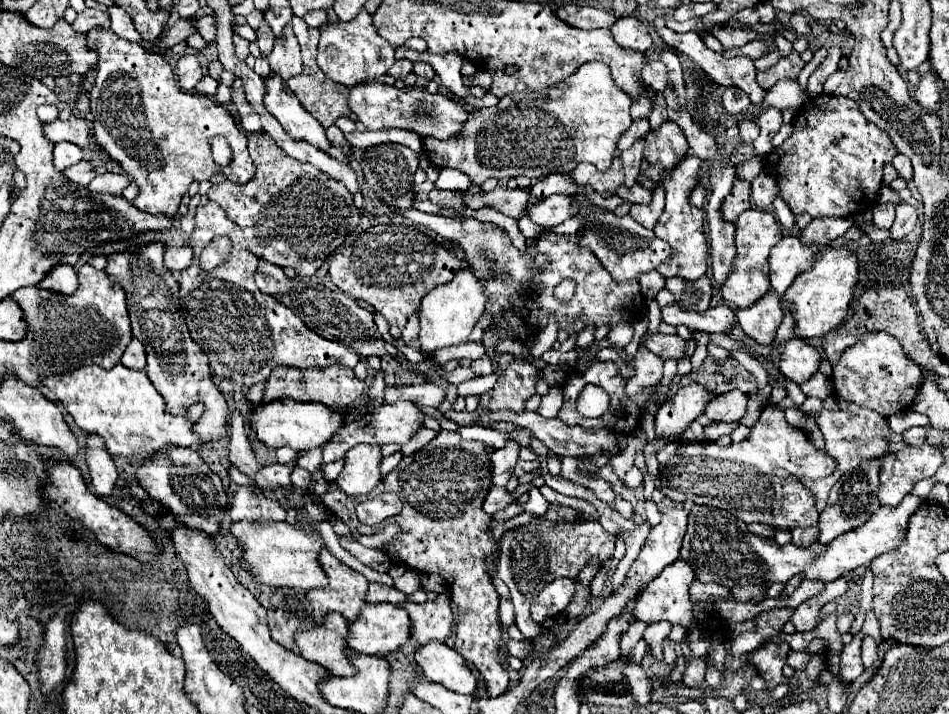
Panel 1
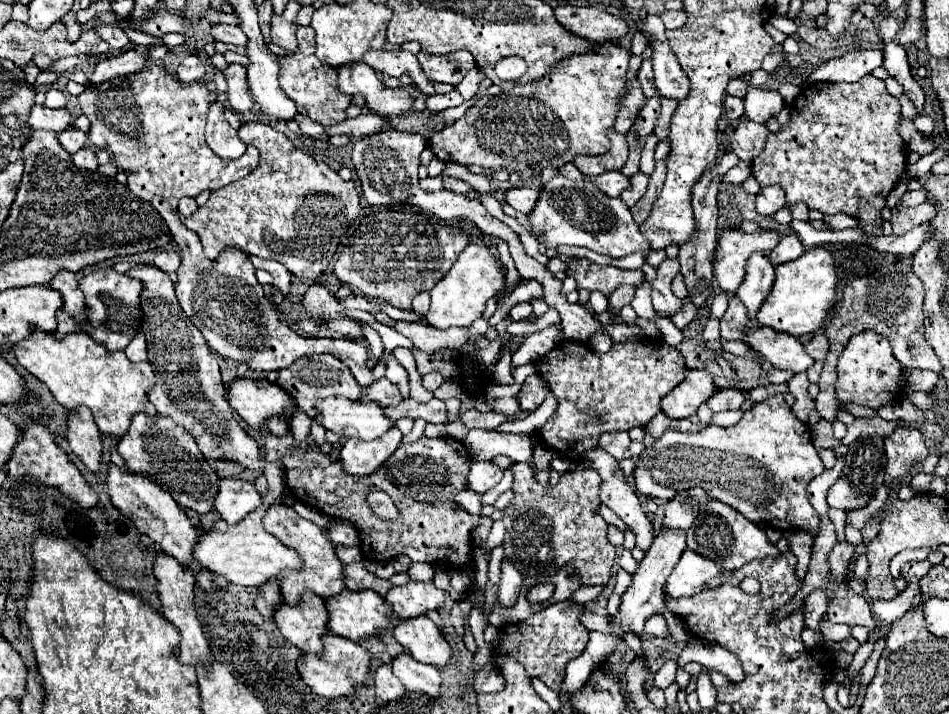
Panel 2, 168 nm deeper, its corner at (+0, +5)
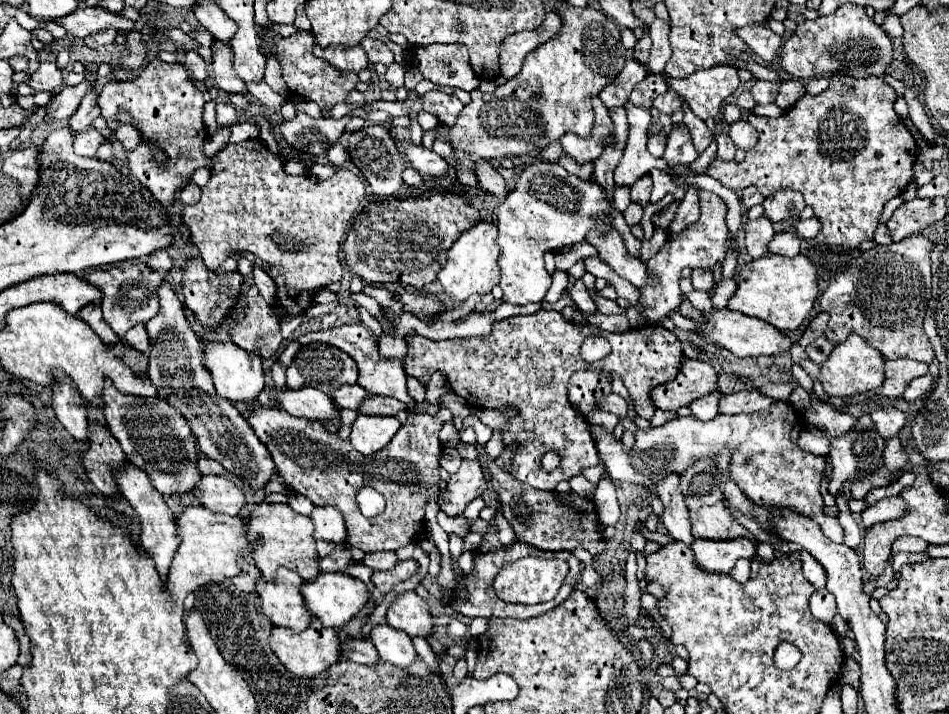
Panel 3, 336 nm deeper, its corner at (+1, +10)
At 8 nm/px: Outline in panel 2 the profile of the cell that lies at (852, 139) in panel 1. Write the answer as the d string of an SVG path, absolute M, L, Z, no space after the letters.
M872 74L864 76L862 80L854 82L854 84L848 84L848 82L838 82L838 84L830 84L830 82L818 82L818 84L810 84L806 86L792 102L790 106L790 120L780 128L778 134L768 134L768 142L764 146L764 152L760 152L760 156L756 156L756 160L752 160L752 176L756 178L756 182L764 188L764 186L770 186L770 184L778 184L784 188L786 192L786 198L790 204L794 202L804 202L810 210L820 210L824 214L838 214L838 212L844 212L852 218L856 218L860 224L858 228L864 230L866 238L876 238L876 236L882 236L882 226L880 226L880 210L886 206L886 198L888 194L892 192L892 188L900 182L900 174L906 170L906 160L908 160L908 148L902 140L902 136L896 132L900 124L900 104L894 96L890 96L886 92L886 86L882 80L874 78Z

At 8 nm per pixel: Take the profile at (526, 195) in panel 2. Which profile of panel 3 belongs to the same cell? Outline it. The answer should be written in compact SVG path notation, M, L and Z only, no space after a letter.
M477 161L473 173L477 175L477 179L483 185L483 189L489 191L489 193L493 193L499 201L503 201L511 193L511 187L507 185L507 181L497 173L497 169L491 163Z

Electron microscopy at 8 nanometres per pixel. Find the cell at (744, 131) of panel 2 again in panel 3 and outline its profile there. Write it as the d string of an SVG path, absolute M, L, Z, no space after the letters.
M739 119L739 121L731 123L731 127L729 127L729 137L733 139L735 147L745 149L745 151L751 149L751 147L755 147L757 141L759 141L757 129L755 129L747 119Z

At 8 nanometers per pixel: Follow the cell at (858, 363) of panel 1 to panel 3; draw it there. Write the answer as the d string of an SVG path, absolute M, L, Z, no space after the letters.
M851 333L841 345L837 345L831 355L827 357L827 363L821 365L821 385L827 395L831 397L853 397L867 391L873 391L883 385L885 379L885 357L861 335Z

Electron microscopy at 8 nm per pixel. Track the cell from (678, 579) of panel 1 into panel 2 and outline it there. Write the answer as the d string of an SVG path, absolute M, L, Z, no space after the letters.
M690 548L684 550L678 560L674 572L668 576L664 592L672 598L686 598L698 594L706 582L714 576L720 576L724 570L720 564L712 564L712 560L704 560L704 556L696 556Z

